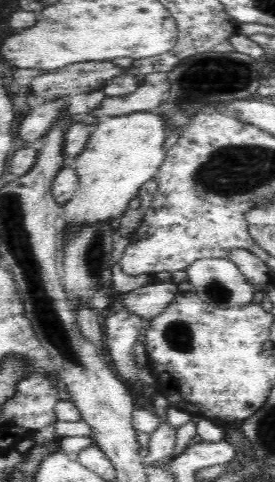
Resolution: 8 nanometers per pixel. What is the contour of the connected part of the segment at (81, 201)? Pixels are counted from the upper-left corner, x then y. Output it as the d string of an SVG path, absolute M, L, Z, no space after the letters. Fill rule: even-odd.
M135 111L129 115L103 117L95 125L87 147L83 153L75 158L75 167L78 175L78 191L64 205L63 215L60 217L60 226L79 227L86 223L99 223L99 221L111 221L119 219L129 209L129 201L139 195L139 187L155 178L162 166L167 152L163 149L163 142L167 137L168 125L156 111Z

